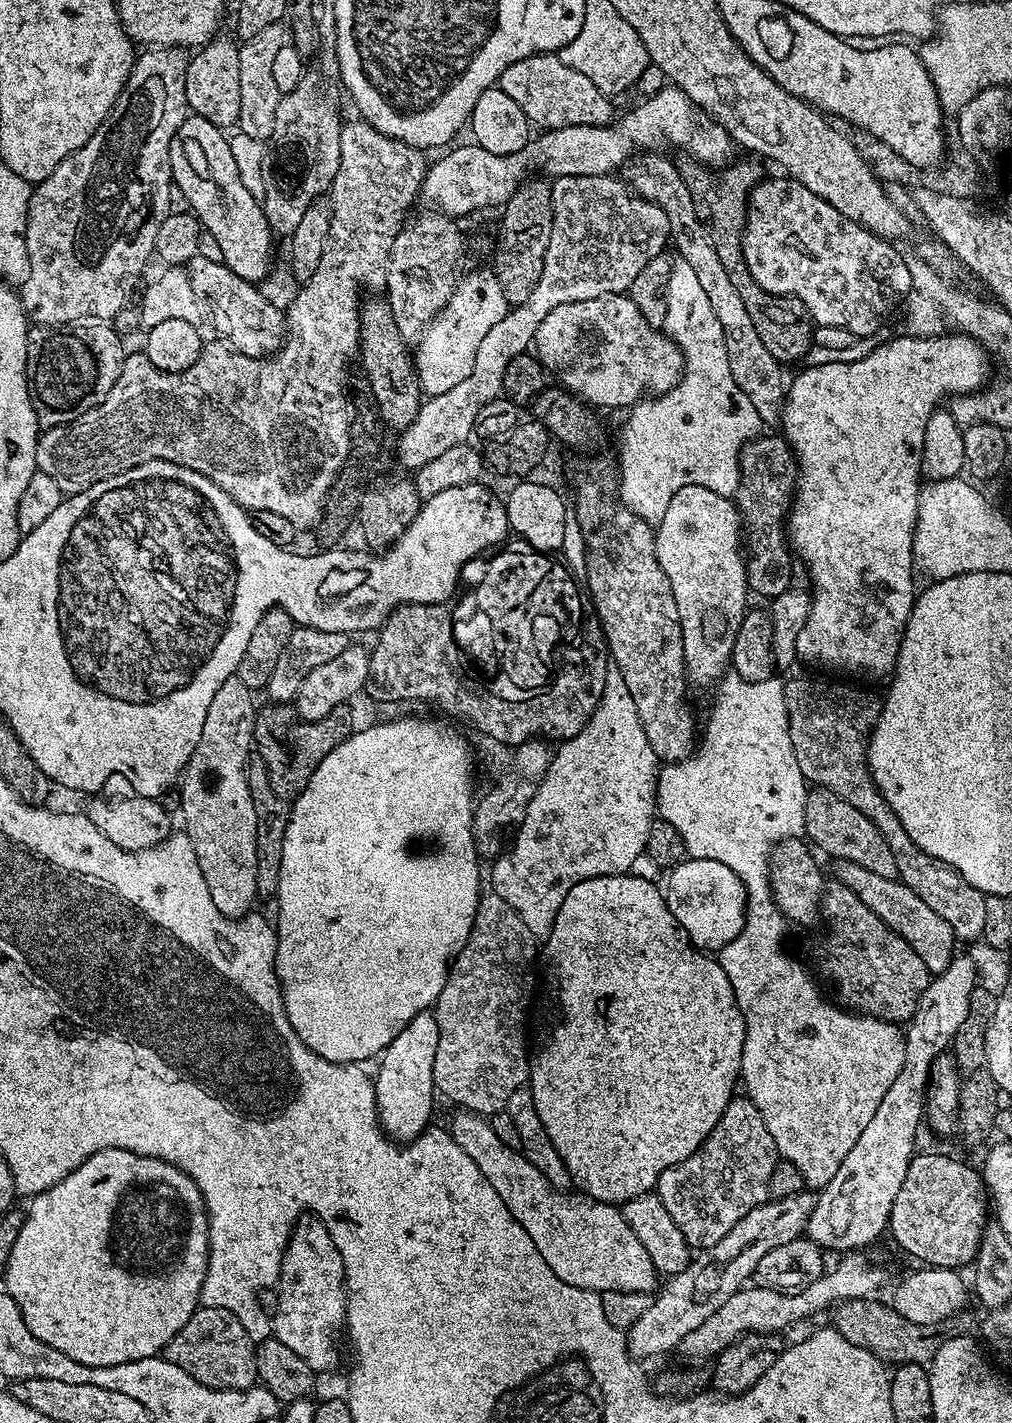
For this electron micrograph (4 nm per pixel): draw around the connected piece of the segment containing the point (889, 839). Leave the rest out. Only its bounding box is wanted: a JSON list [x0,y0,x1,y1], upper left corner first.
[784,680,986,941]

